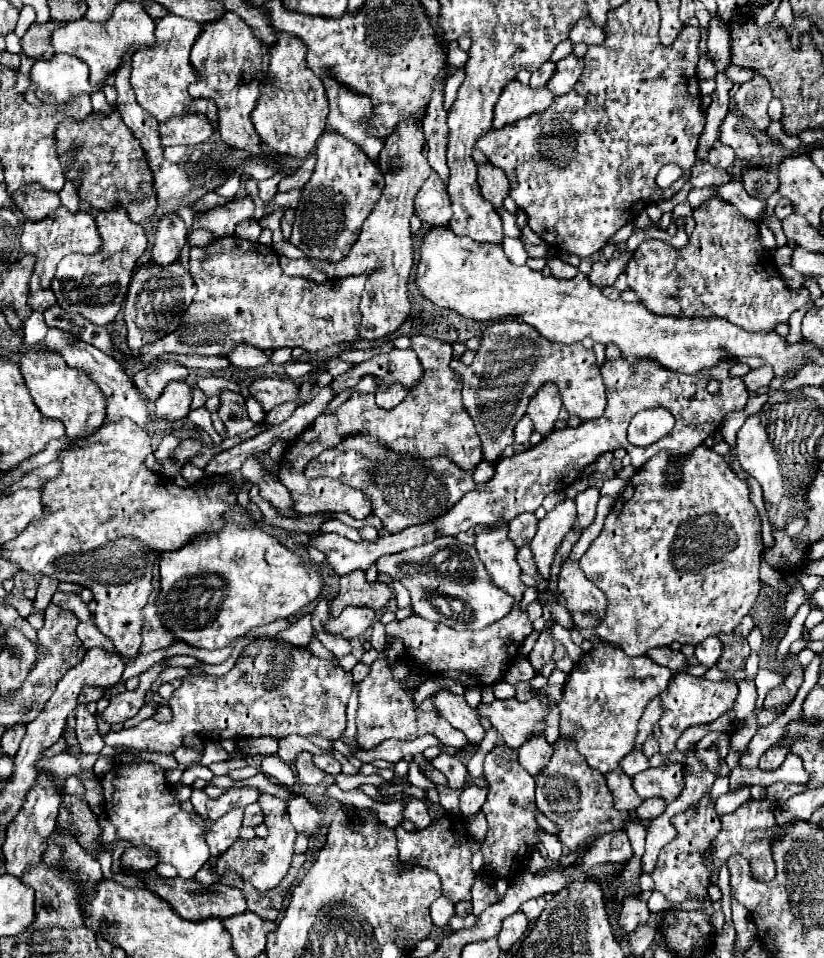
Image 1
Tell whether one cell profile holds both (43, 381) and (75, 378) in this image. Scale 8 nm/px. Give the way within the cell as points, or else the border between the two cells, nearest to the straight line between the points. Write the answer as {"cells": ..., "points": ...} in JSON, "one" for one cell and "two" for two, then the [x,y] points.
{"cells":"one","points":[[59,382]]}

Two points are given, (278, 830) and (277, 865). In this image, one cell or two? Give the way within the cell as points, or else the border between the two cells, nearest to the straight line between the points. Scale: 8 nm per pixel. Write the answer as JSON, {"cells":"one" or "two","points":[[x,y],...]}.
{"cells":"one","points":[[279,848]]}

